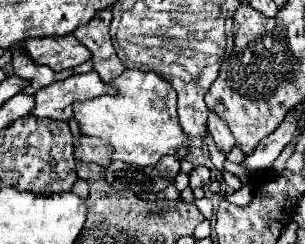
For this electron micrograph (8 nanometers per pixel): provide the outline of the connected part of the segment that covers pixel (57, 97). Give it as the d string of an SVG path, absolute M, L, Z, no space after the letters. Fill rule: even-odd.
M95 71L85 75L71 75L65 81L55 81L41 91L37 91L35 107L29 115L33 117L49 117L57 121L69 121L73 117L71 105L75 101L87 101L99 97L103 93L115 93L113 87L103 83Z

